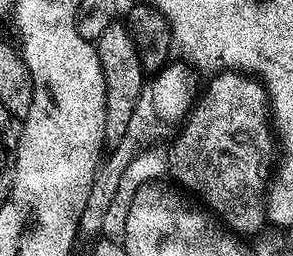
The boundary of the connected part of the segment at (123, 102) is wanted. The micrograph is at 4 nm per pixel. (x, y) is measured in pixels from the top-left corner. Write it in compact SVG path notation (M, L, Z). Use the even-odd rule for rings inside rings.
M118 20L107 24L103 36L97 38L95 45L105 77L105 141L116 144L123 140L131 116L138 113L141 95L147 85L147 75L141 66L132 32L124 21Z

